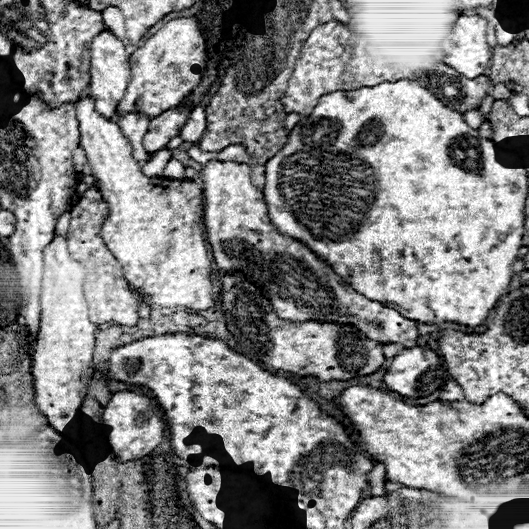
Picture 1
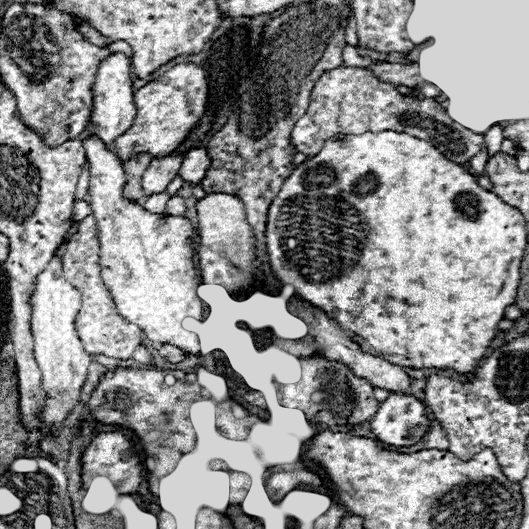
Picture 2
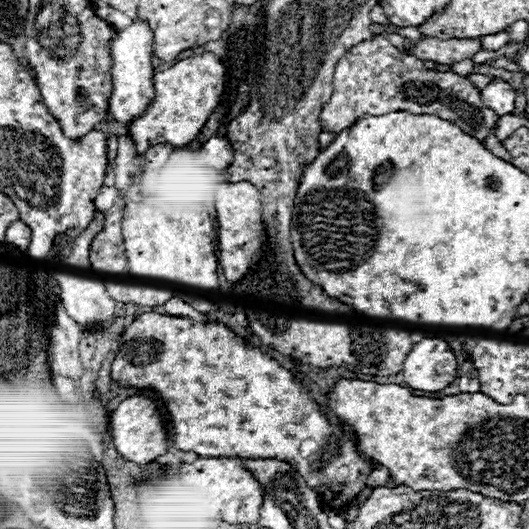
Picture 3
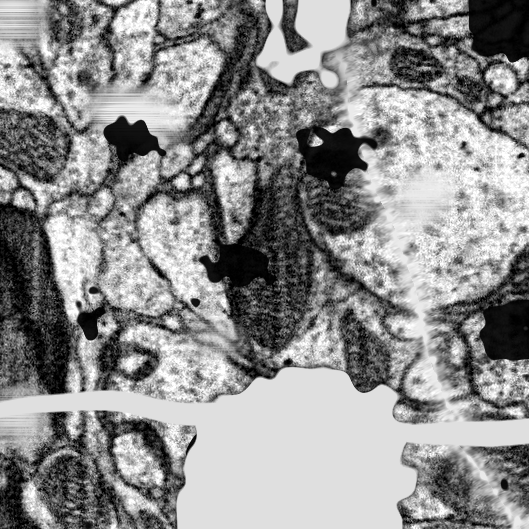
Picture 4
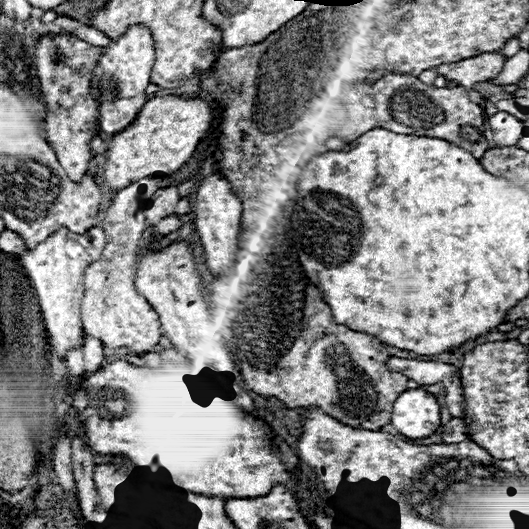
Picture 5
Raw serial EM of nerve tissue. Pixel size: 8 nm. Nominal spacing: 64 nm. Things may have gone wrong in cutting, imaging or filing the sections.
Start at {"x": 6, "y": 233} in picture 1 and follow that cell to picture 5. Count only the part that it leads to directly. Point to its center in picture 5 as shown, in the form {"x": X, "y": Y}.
{"x": 9, "y": 242}

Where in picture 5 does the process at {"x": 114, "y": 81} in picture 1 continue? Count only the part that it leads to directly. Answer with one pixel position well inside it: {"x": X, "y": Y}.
{"x": 119, "y": 79}

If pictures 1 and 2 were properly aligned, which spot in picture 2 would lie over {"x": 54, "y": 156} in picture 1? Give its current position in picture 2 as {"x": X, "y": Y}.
{"x": 55, "y": 186}

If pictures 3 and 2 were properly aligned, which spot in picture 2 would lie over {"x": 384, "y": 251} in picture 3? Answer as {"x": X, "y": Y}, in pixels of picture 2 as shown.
{"x": 361, "y": 258}

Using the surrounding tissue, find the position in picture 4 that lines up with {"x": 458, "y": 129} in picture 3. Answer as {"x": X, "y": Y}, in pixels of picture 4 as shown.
{"x": 458, "y": 104}

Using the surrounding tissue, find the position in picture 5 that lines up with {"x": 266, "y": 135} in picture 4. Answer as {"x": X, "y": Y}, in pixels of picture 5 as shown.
{"x": 259, "y": 181}

